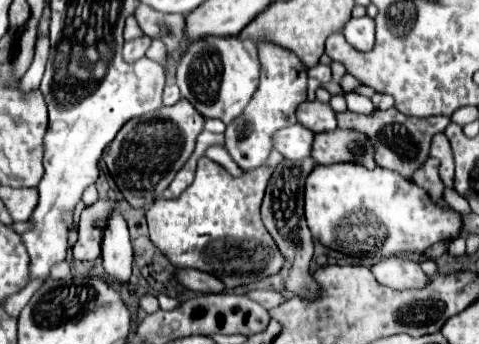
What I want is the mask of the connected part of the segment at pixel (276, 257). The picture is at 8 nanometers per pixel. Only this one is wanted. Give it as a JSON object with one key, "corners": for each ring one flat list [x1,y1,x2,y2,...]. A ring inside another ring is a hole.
{"corners":[[273,151,261,169,253,169,235,179,221,165,203,157,197,163,193,183,185,189,185,193,181,193,179,199,159,199,147,211,151,241,175,267,213,273,225,281,229,289,279,273,285,259,267,233,259,217,259,207,269,177,281,161,281,153]]}

